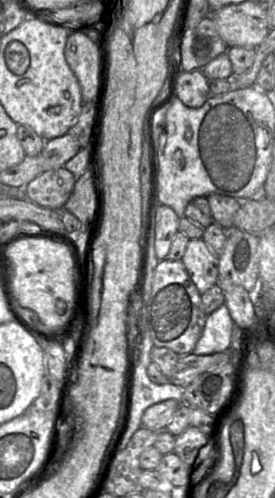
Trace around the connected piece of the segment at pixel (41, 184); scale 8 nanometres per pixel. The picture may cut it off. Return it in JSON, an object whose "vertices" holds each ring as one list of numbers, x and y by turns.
{"vertices":[[64,167,44,171,25,186,24,197,41,207,62,211,75,182,75,176]]}

